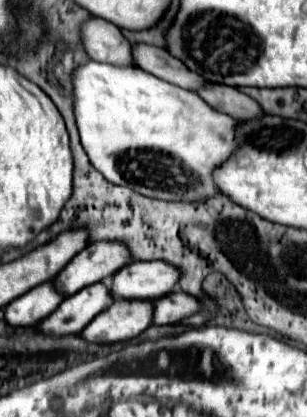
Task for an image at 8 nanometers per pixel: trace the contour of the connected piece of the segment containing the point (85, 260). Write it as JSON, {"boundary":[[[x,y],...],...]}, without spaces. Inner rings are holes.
{"boundary":[[[98,241],[90,243],[82,253],[78,253],[54,279],[58,289],[68,297],[76,291],[94,285],[98,281],[108,281],[120,267],[130,259],[130,251],[118,241]]]}

